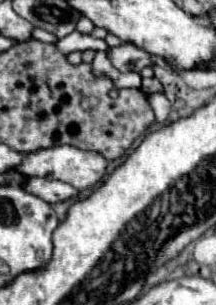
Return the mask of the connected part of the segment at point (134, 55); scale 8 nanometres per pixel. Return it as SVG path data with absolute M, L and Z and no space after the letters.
M121 43L119 47L109 47L107 57L109 57L111 65L115 69L119 69L121 73L127 73L127 71L139 73L143 67L155 65L151 53L147 53L145 49L139 49L137 45L131 45L131 43Z

